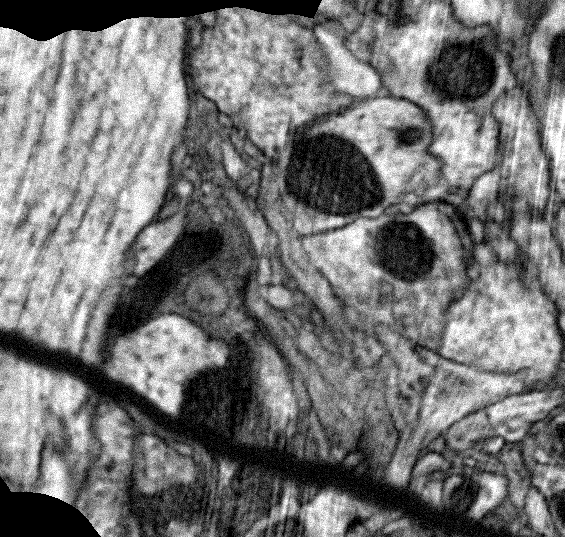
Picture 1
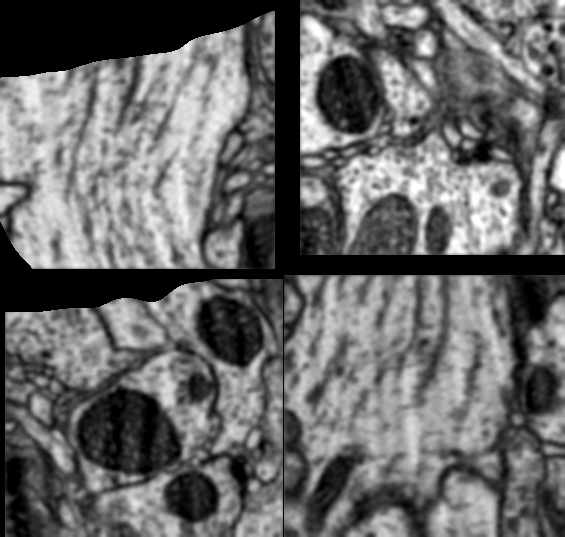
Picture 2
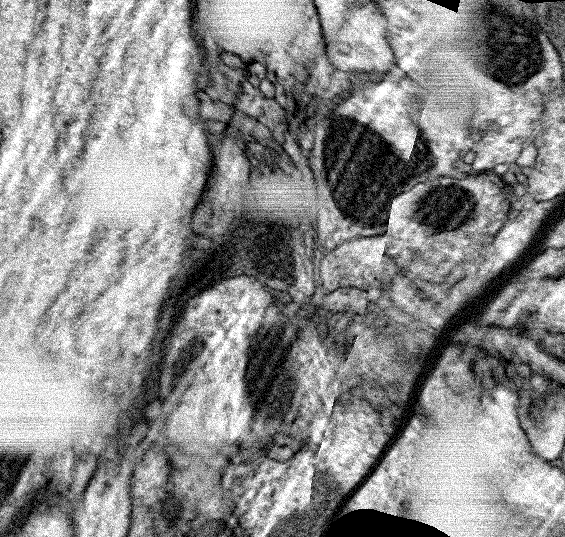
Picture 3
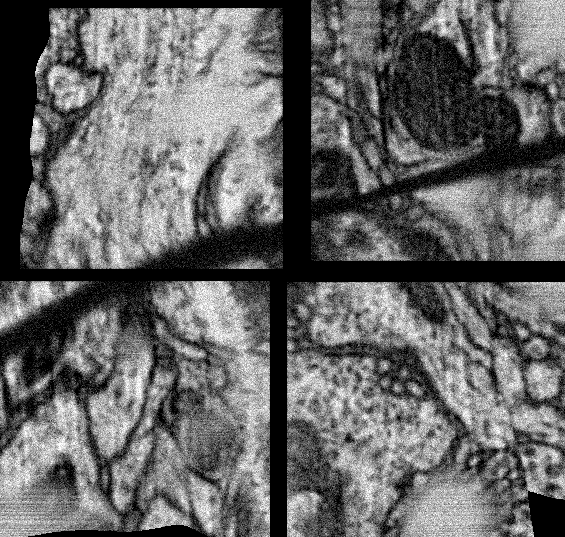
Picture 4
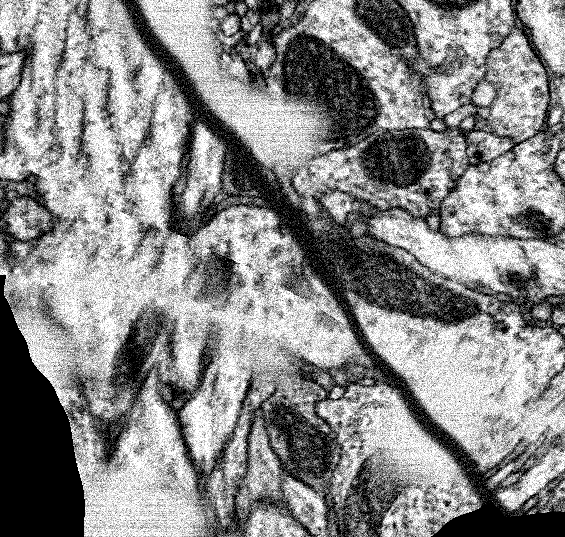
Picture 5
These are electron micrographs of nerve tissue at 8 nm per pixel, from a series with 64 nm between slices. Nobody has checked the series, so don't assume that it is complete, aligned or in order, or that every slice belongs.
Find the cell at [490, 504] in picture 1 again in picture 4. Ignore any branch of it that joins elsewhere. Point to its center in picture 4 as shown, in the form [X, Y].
[543, 377]

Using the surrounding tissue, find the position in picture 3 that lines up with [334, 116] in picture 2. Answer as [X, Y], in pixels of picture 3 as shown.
[254, 399]

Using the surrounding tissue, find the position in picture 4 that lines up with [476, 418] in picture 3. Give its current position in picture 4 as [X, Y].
[491, 409]

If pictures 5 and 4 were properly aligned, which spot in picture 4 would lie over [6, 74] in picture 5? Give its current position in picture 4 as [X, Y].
[89, 89]

